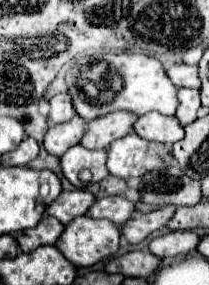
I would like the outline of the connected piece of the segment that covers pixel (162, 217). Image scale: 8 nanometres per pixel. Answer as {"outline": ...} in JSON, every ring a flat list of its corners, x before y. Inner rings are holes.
{"outline":[[160,207,160,209,154,209,138,219,128,219,124,225,122,225,122,235,128,239,128,243,140,243,142,239,146,239,152,231,164,227,168,223,168,219,174,215,176,207]]}

